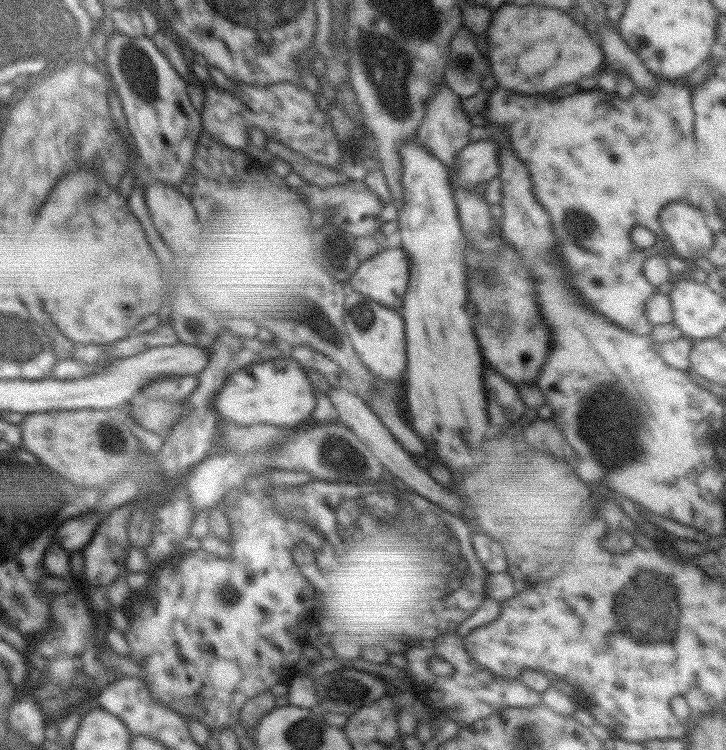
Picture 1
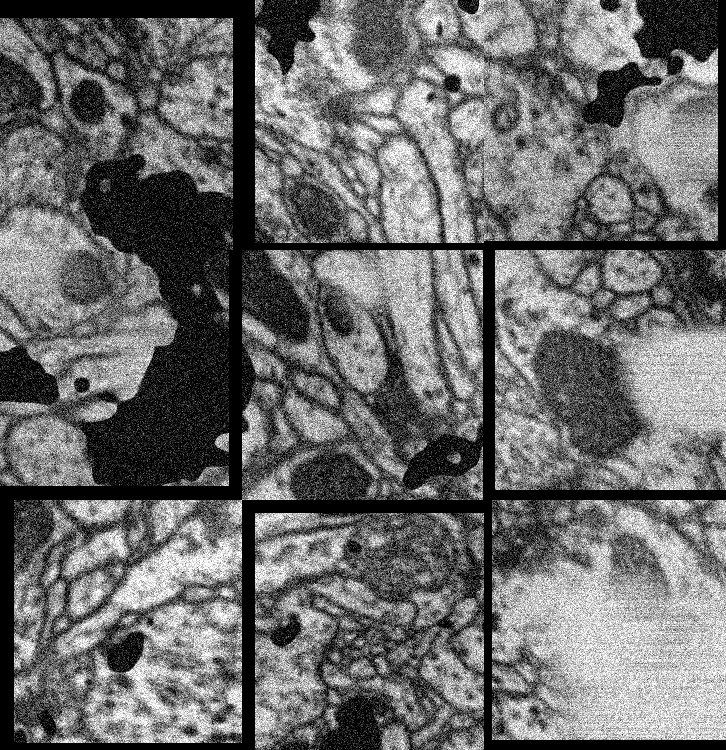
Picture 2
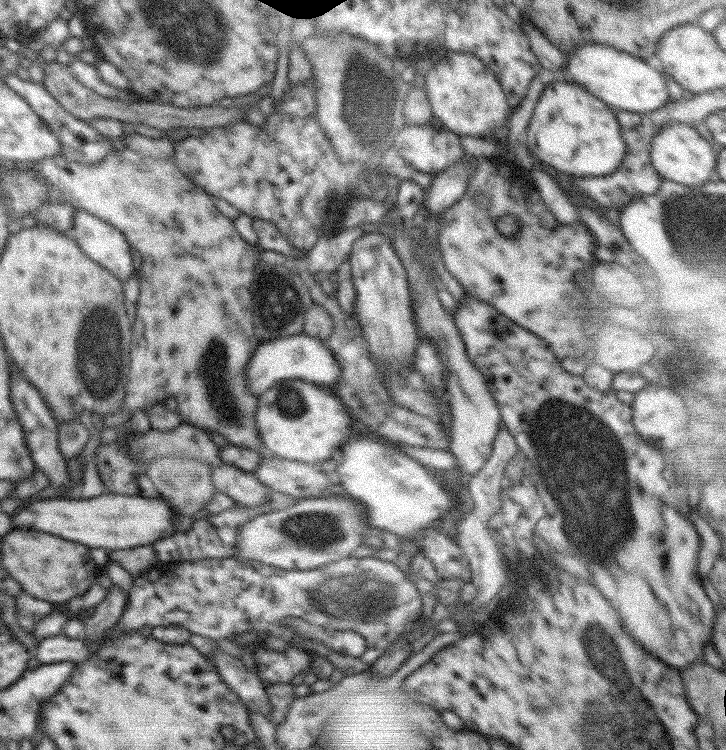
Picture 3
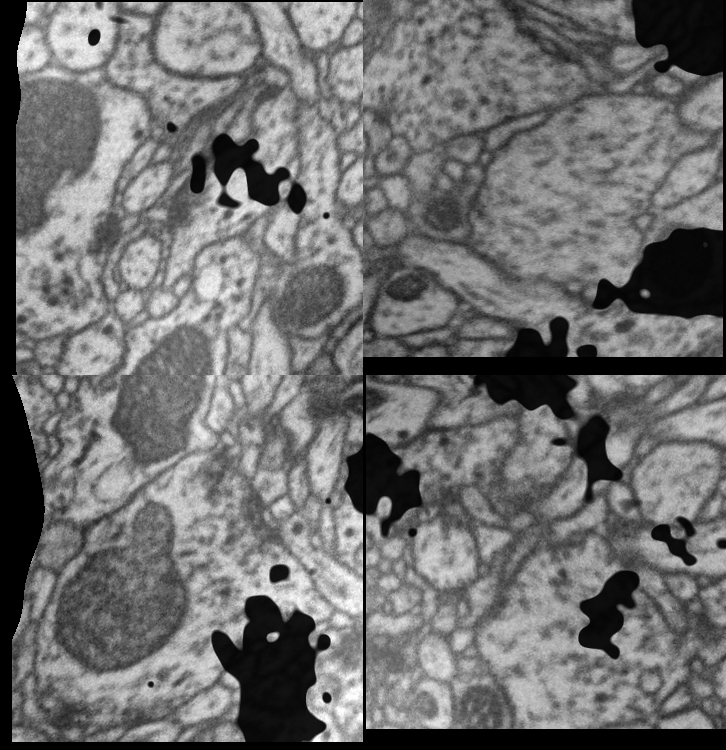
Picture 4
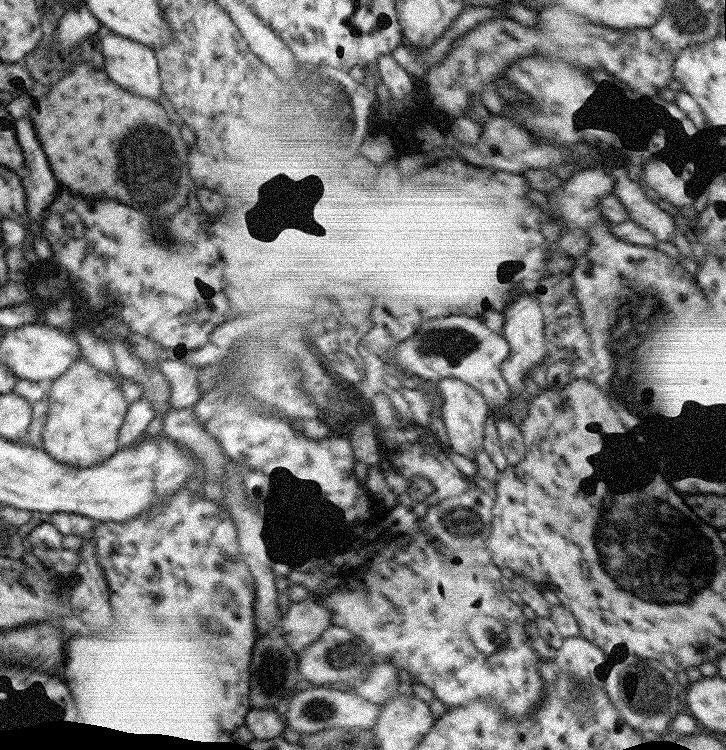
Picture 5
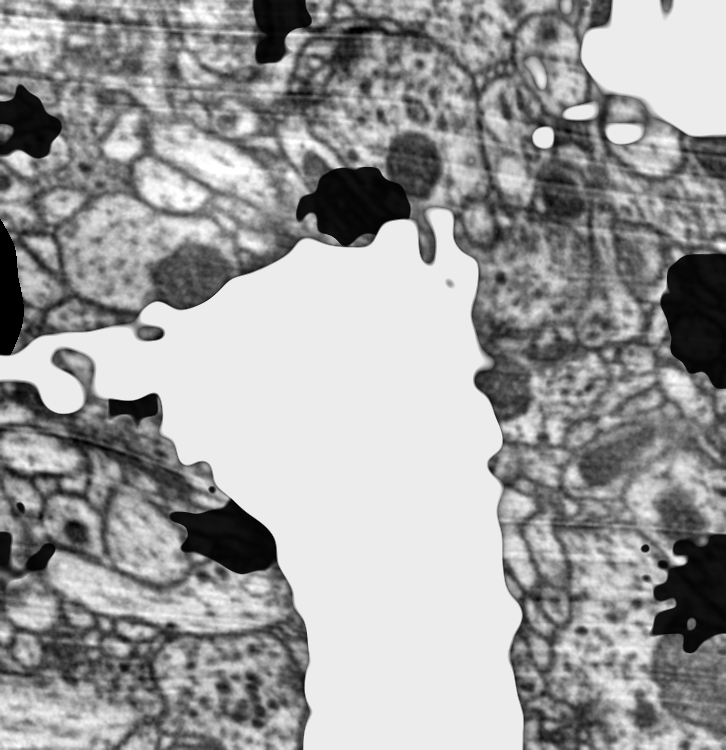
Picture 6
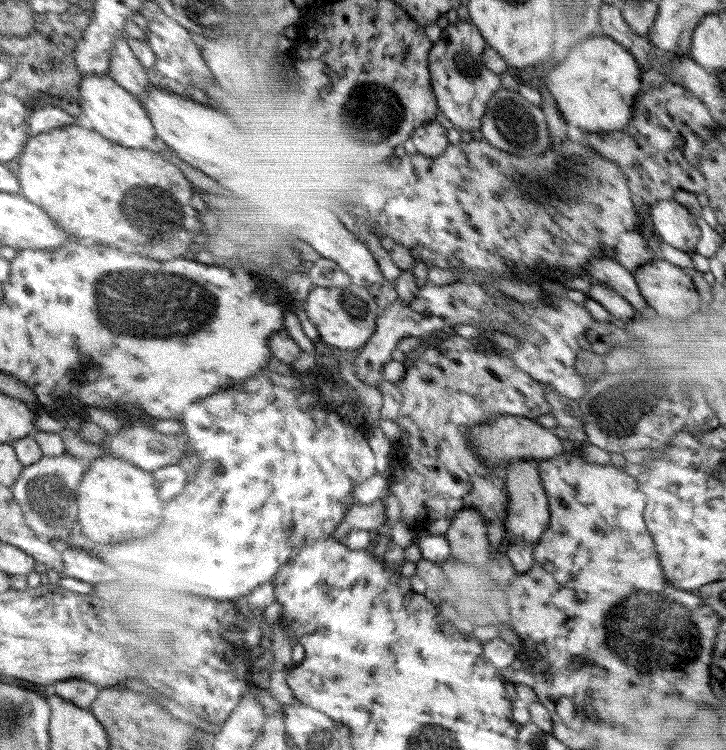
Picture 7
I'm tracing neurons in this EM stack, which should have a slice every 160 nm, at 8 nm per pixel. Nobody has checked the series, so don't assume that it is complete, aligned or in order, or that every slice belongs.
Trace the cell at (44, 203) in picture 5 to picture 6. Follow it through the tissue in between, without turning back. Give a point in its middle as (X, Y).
(44, 247)

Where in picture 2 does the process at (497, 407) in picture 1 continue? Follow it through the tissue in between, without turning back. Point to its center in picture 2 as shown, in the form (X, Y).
(463, 384)

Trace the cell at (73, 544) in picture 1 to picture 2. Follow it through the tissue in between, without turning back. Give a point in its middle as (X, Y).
(109, 545)

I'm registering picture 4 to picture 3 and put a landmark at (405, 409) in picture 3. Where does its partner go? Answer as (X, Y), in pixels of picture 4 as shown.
(323, 312)

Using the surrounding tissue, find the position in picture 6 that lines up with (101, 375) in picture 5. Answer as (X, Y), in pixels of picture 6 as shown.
(145, 496)

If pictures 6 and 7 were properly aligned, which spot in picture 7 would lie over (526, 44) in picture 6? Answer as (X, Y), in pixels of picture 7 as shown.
(485, 0)

